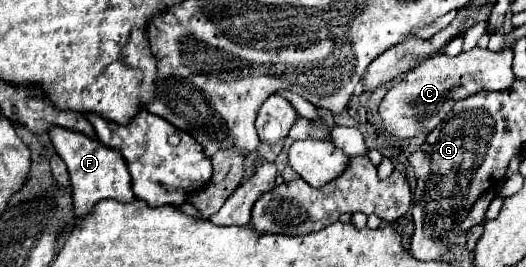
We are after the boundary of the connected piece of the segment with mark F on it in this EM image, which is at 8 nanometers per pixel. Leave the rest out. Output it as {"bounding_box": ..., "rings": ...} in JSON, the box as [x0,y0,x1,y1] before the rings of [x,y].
{"bounding_box":[49,128,135,218],"rings":[[[51,128],[49,136],[51,136],[51,142],[53,142],[57,154],[63,158],[63,162],[69,168],[75,218],[83,218],[83,216],[91,214],[95,204],[105,198],[113,198],[117,202],[133,202],[135,200],[127,164],[123,162],[123,156],[117,150],[103,146],[99,140],[91,140],[79,132],[69,132],[63,128]]]}

